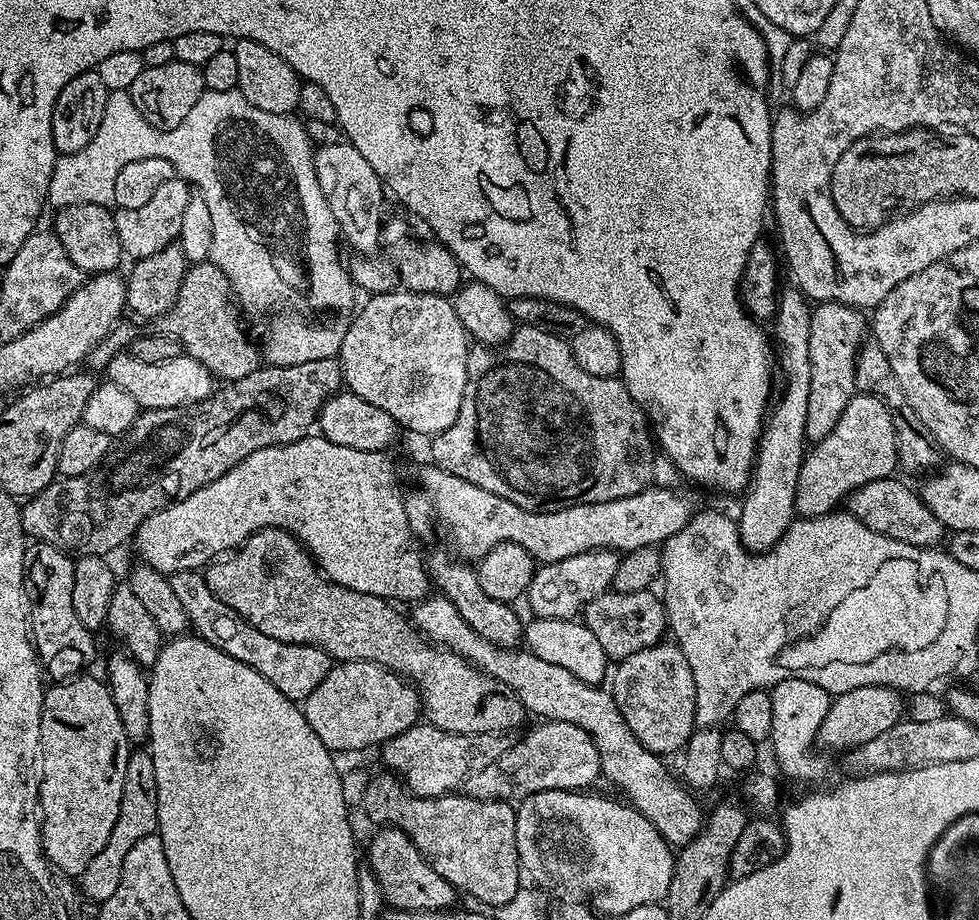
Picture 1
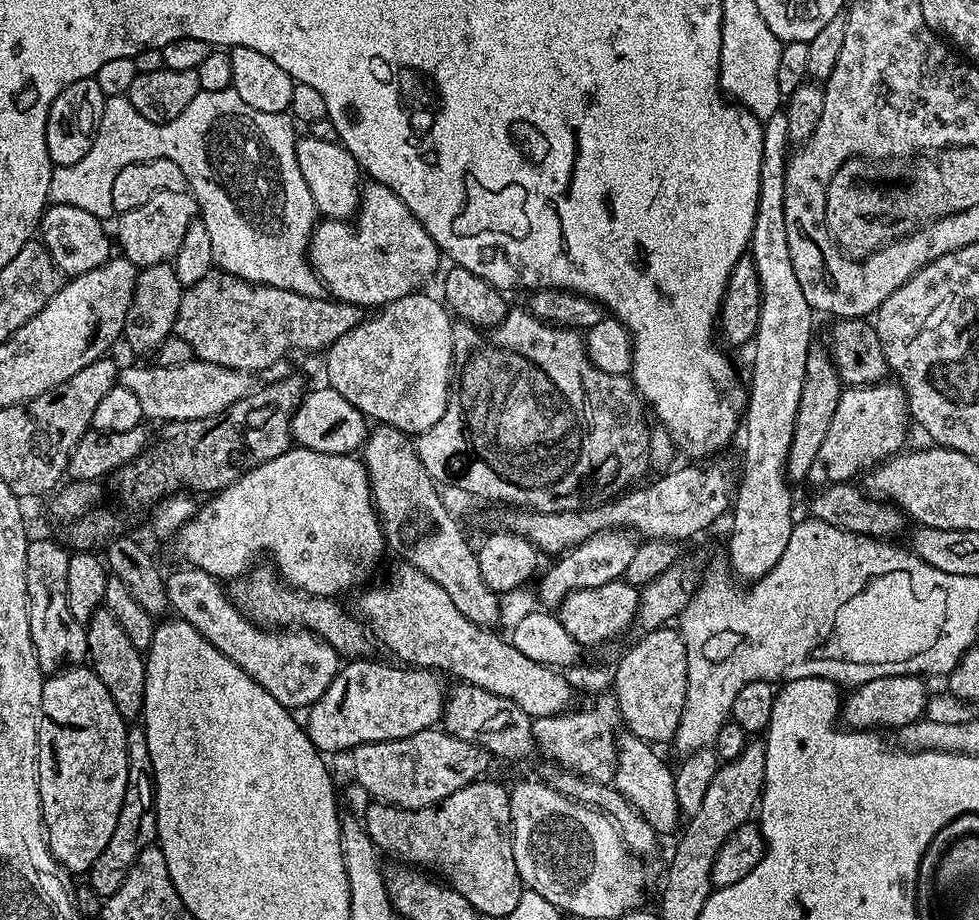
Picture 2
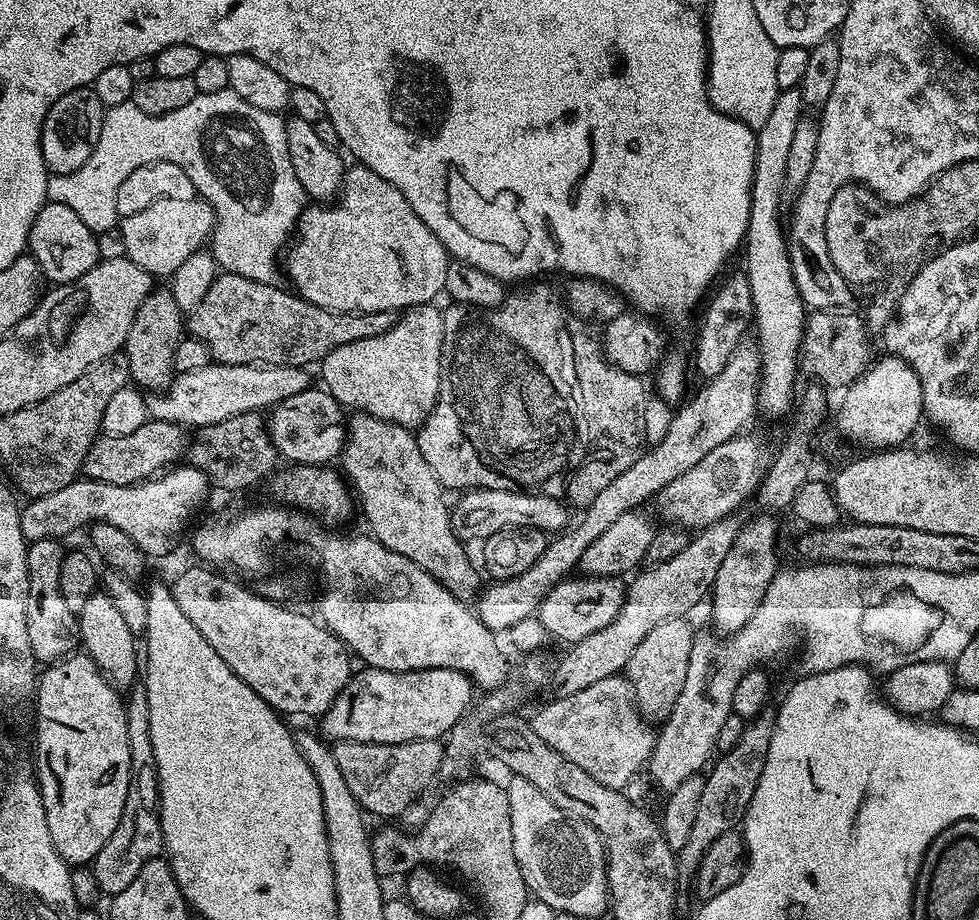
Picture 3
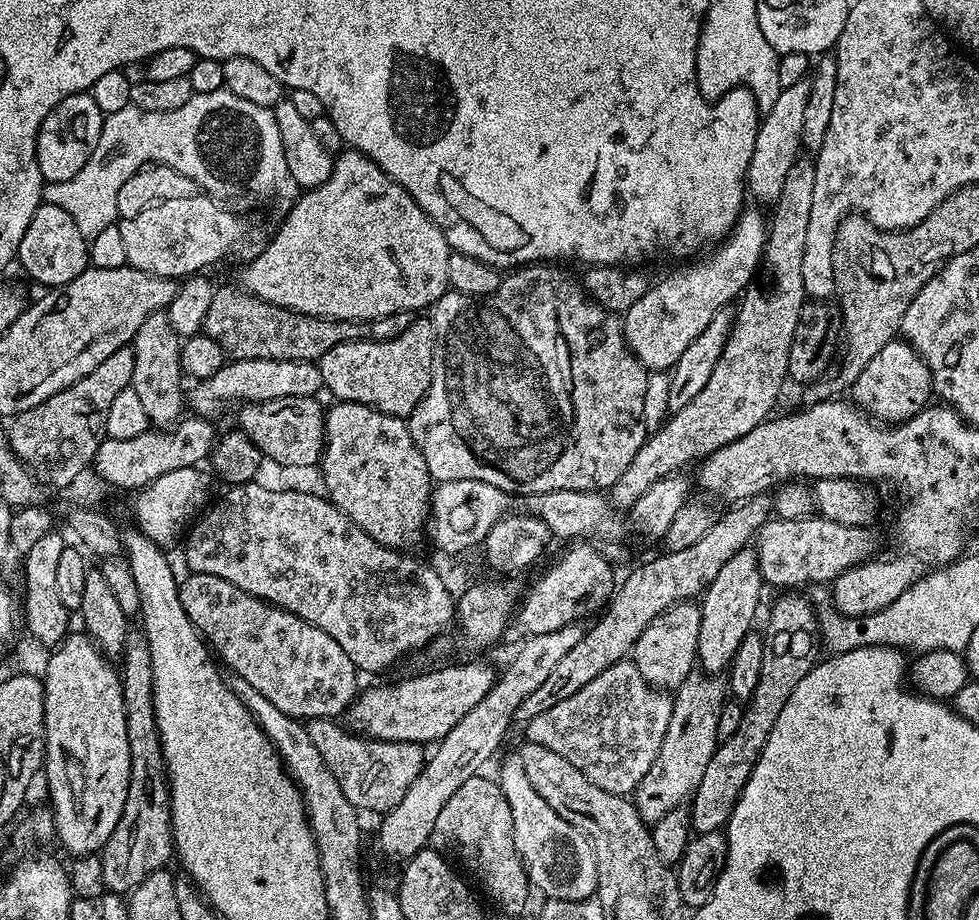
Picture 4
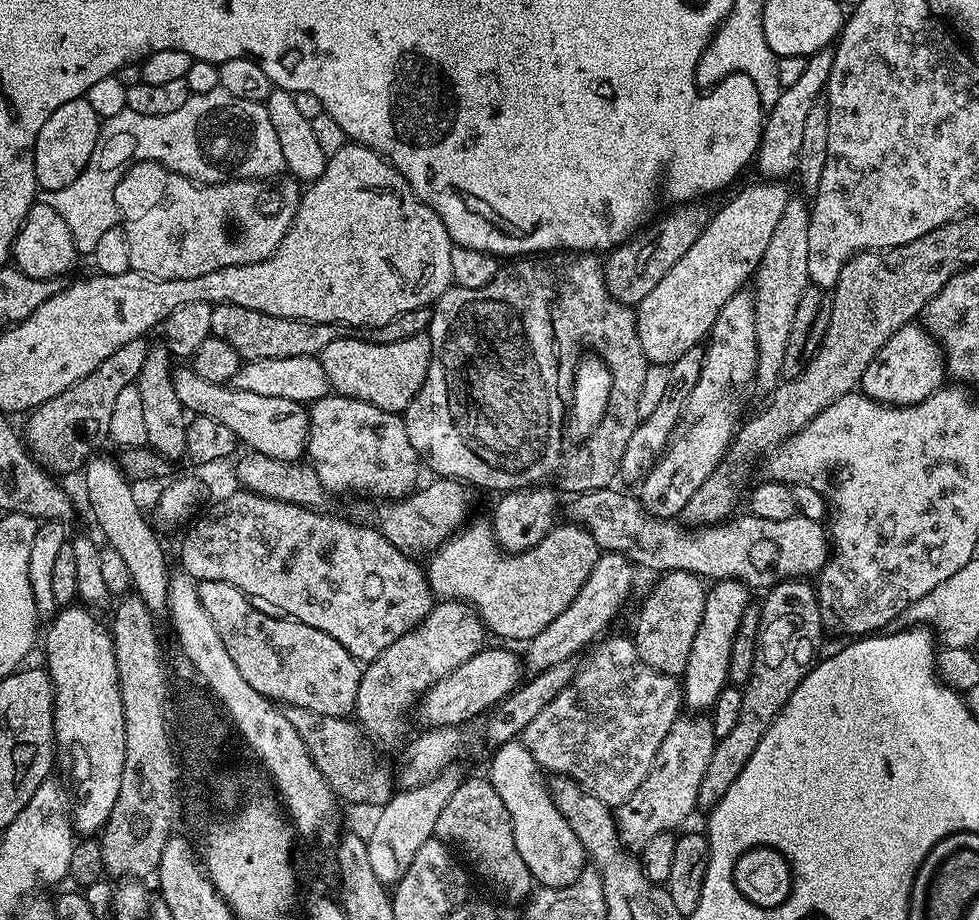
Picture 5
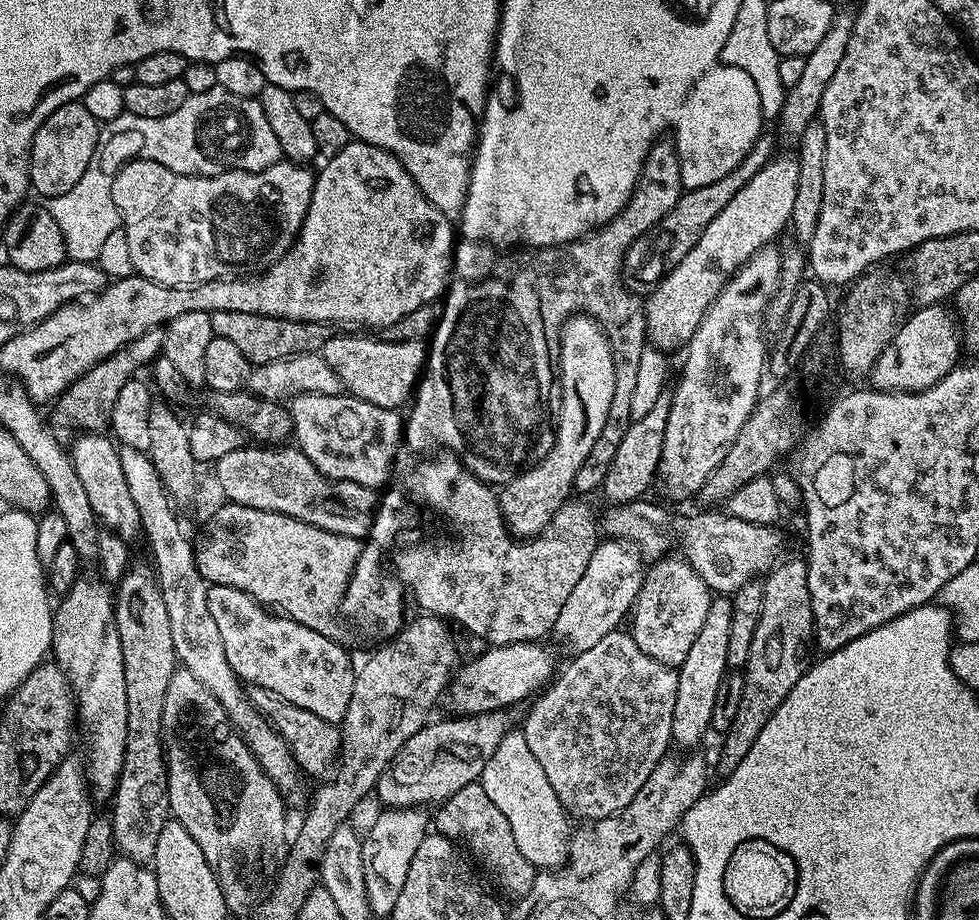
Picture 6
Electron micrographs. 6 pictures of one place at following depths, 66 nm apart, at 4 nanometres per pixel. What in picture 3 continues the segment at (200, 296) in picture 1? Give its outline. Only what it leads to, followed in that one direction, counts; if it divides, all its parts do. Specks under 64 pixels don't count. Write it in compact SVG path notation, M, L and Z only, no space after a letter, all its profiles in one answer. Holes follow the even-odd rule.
M221 271L210 286L210 290L206 290L206 298L202 298L202 302L198 302L198 306L193 312L187 313L187 335L193 336L195 340L201 340L210 350L213 361L218 364L289 364L298 368L315 365L317 362L324 360L326 354L330 354L330 350L338 350L338 346L346 346L346 342L356 342L362 338L386 334L386 330L393 328L398 319L395 312L335 312L334 310L326 310L322 306L314 306L309 300L304 300L301 296L297 296L295 291L289 290L287 287L285 287L286 289L276 287L275 283L263 284L257 280L242 278L233 272Z

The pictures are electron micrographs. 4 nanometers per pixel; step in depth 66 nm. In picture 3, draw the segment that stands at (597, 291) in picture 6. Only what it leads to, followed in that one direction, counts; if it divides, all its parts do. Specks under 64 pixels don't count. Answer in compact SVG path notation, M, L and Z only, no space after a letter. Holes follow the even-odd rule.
M536 282L525 292L516 292L505 295L501 304L496 308L471 308L469 304L449 303L449 308L443 309L442 318L442 362L440 363L440 393L432 412L425 418L415 433L418 446L422 450L422 458L434 470L434 474L445 489L460 488L489 488L490 490L514 490L535 496L549 496L565 500L569 505L581 504L587 506L598 498L600 491L622 470L634 466L636 459L646 450L646 422L644 411L649 393L644 393L643 379L630 374L626 370L618 370L618 366L609 364L604 356L601 341L592 337L593 329L585 321L579 320L576 315L568 311L567 306L547 288L546 285Z

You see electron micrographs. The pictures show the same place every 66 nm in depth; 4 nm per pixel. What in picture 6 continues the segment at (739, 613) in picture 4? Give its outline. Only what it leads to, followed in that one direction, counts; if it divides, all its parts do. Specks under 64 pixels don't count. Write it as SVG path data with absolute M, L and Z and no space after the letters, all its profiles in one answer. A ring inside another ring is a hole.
M720 594L715 597L710 606L710 611L706 614L706 622L702 626L702 631L698 633L698 638L691 644L690 650L686 653L686 662L682 662L678 669L678 698L674 702L674 718L672 719L672 744L675 747L688 748L684 750L692 750L696 743L703 738L704 735L709 735L712 723L710 722L710 714L714 707L714 701L716 701L718 685L721 684L722 678L724 677L725 672L729 671L728 663L726 662L726 649L730 643L730 618L732 617L732 602L727 595Z

